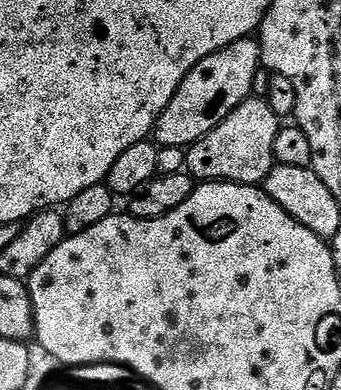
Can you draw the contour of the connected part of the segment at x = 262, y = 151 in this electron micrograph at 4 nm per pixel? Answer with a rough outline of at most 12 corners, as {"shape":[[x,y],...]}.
{"shape":[[251,96],[186,150],[203,182],[265,183],[280,119]]}

